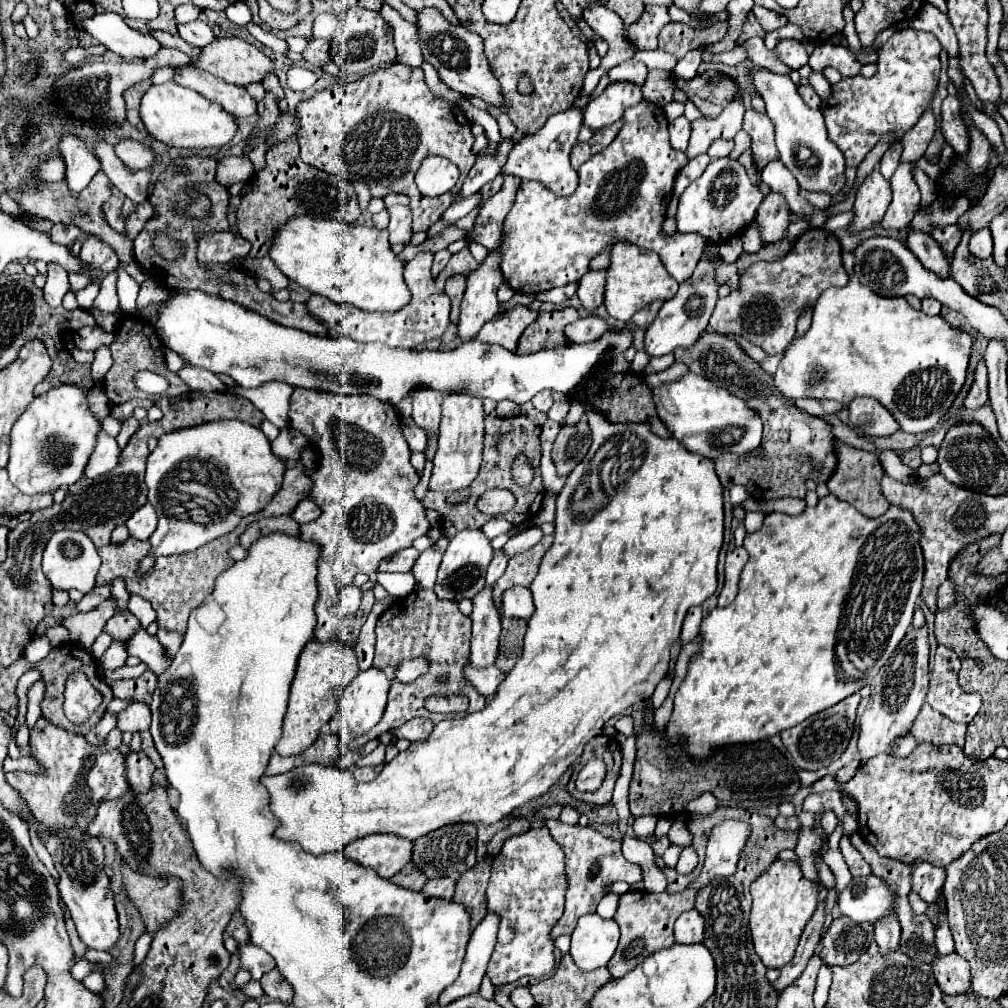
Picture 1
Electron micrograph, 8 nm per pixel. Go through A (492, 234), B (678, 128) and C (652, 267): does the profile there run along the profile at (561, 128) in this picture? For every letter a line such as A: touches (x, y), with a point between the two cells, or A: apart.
A: touches (513, 174)
B: apart
C: apart

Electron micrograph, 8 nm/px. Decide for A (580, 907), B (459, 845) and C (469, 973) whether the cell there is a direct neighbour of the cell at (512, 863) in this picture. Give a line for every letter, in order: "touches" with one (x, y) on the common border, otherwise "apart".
A: touches (567, 882)
B: apart
C: touches (496, 937)

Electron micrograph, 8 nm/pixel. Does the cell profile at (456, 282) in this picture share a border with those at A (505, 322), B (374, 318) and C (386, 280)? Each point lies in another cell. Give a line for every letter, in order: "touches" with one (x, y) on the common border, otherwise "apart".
A: apart
B: touches (450, 305)
C: apart

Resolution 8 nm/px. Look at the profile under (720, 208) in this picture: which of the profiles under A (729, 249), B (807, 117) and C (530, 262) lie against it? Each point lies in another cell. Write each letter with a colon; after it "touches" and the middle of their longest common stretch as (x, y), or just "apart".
A: touches (729, 238)
B: apart
C: touches (692, 233)

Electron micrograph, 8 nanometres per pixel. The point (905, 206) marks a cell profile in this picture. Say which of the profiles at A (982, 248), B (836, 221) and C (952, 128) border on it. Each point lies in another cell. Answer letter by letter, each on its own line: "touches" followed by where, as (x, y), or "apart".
A: apart
B: apart
C: apart

